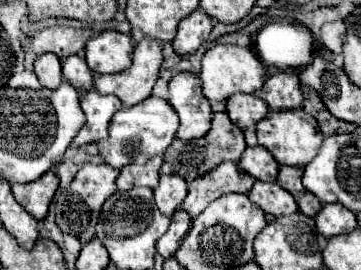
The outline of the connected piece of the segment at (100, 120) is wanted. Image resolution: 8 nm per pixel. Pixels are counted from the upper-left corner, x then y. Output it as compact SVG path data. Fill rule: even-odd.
M95 89L85 91L81 97L81 107L87 117L87 123L79 135L71 141L71 147L83 147L87 143L97 143L107 137L107 127L111 117L123 107L115 95L99 95Z

